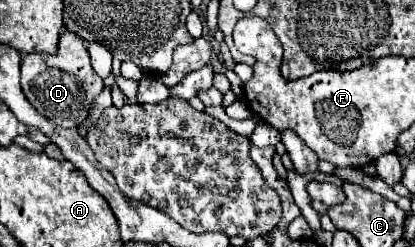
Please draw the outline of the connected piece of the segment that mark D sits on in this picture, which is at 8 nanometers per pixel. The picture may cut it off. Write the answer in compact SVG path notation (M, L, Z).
M65 30L59 38L57 54L25 54L21 60L21 90L33 108L61 128L75 128L87 114L93 98L103 90L103 80L95 74L87 54L87 42Z

